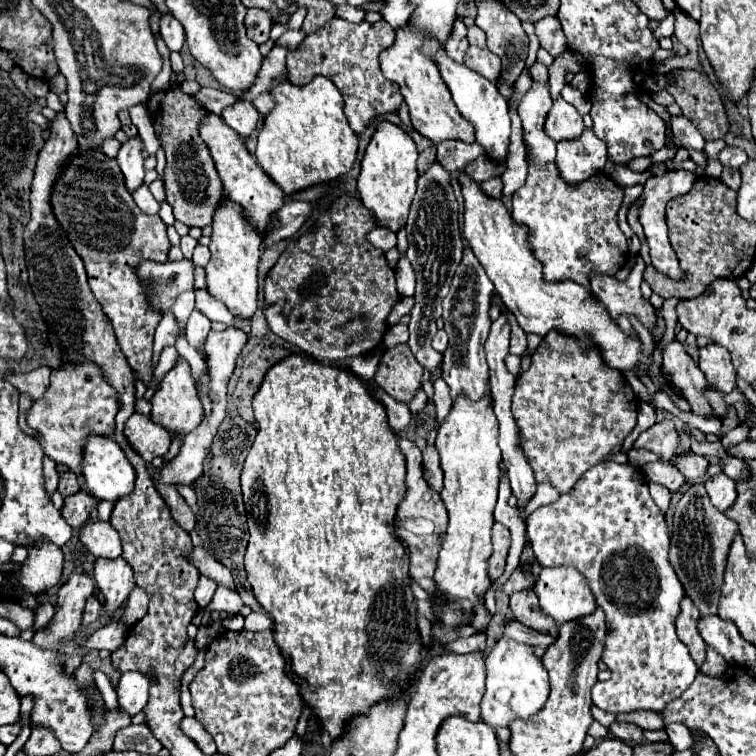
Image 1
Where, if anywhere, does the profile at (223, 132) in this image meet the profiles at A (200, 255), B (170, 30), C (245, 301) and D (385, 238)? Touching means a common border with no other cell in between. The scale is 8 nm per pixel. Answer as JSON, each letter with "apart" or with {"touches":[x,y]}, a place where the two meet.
{"A":"apart","B":"apart","C":{"touches":[245,213]},"D":"apart"}

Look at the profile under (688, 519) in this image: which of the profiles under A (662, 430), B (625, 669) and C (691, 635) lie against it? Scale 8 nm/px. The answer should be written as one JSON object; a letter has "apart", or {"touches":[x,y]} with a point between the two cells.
{"A":"apart","B":{"touches":[673,568]},"C":{"touches":[693,605]}}

